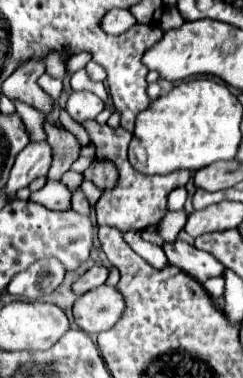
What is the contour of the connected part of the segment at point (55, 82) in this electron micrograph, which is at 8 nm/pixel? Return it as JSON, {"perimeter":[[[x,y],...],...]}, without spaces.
{"perimeter":[[[42,76],[42,78],[38,79],[38,84],[52,98],[59,98],[63,90],[62,79],[55,79],[51,76]]]}

